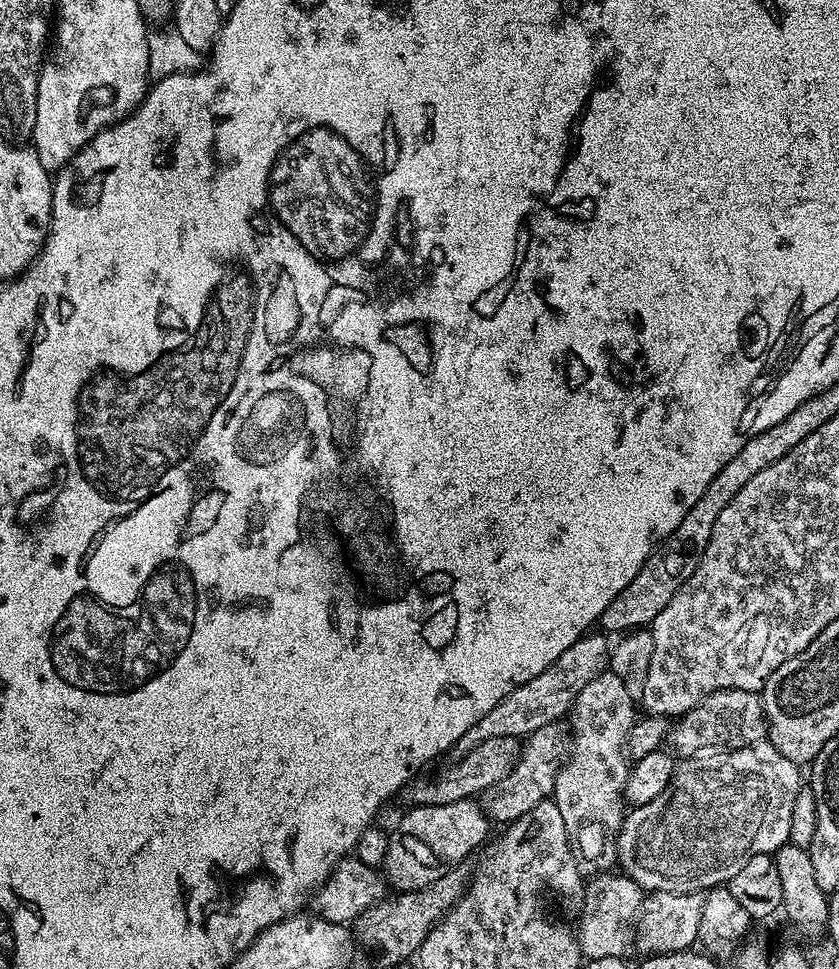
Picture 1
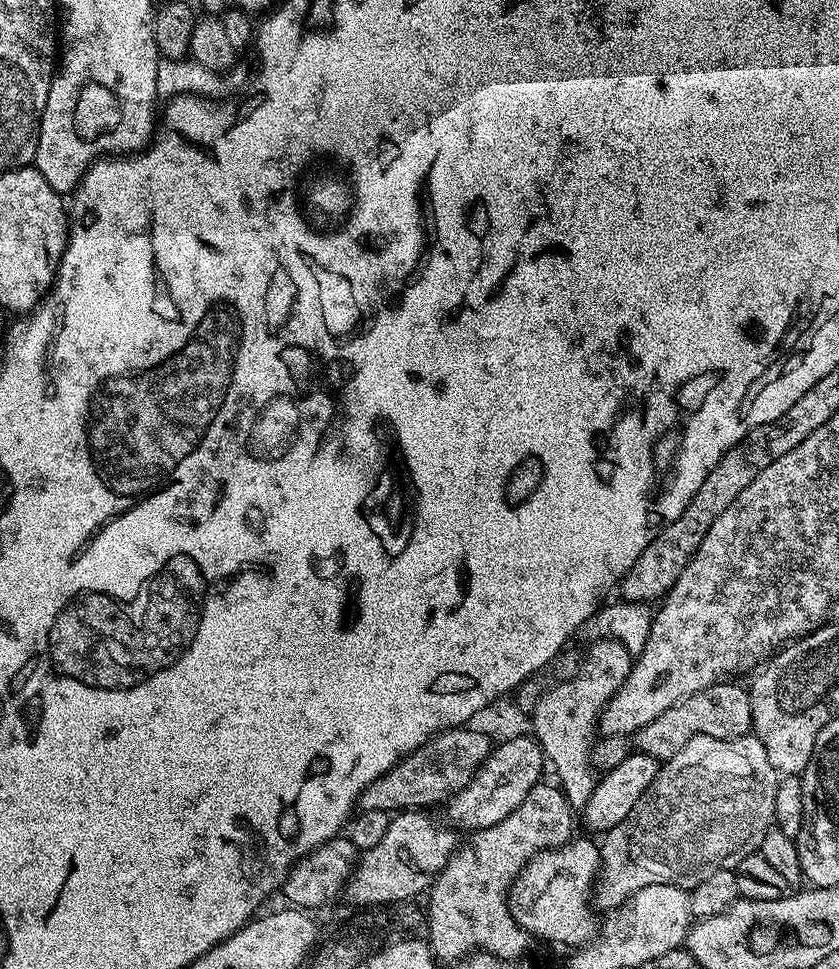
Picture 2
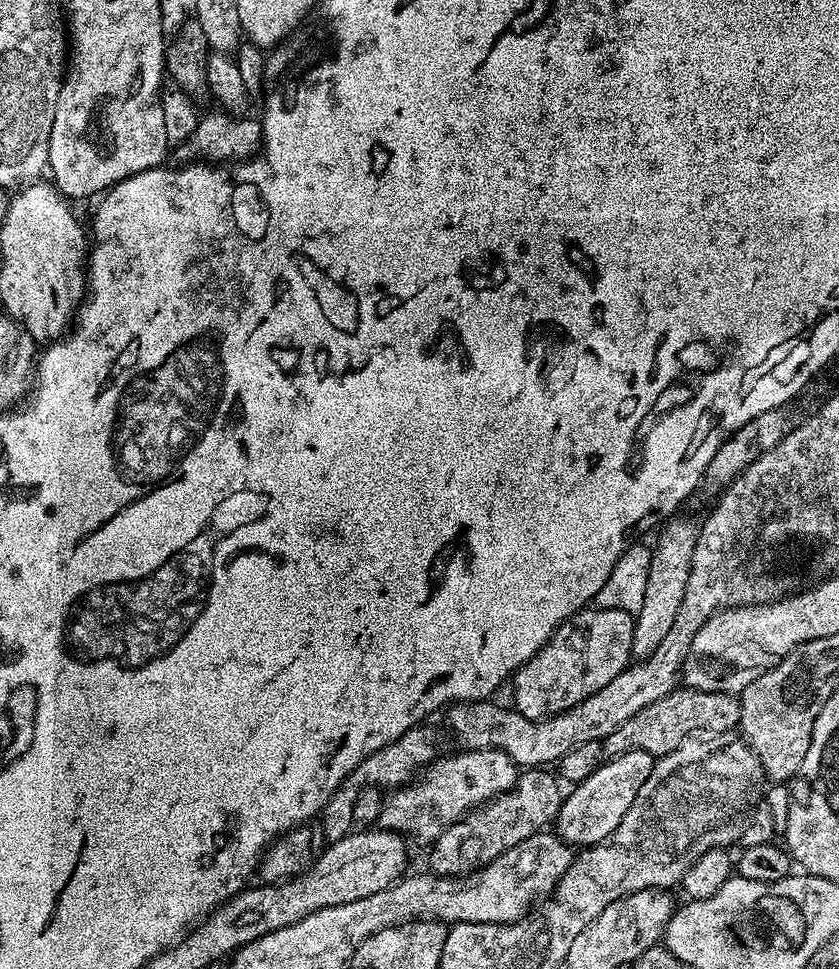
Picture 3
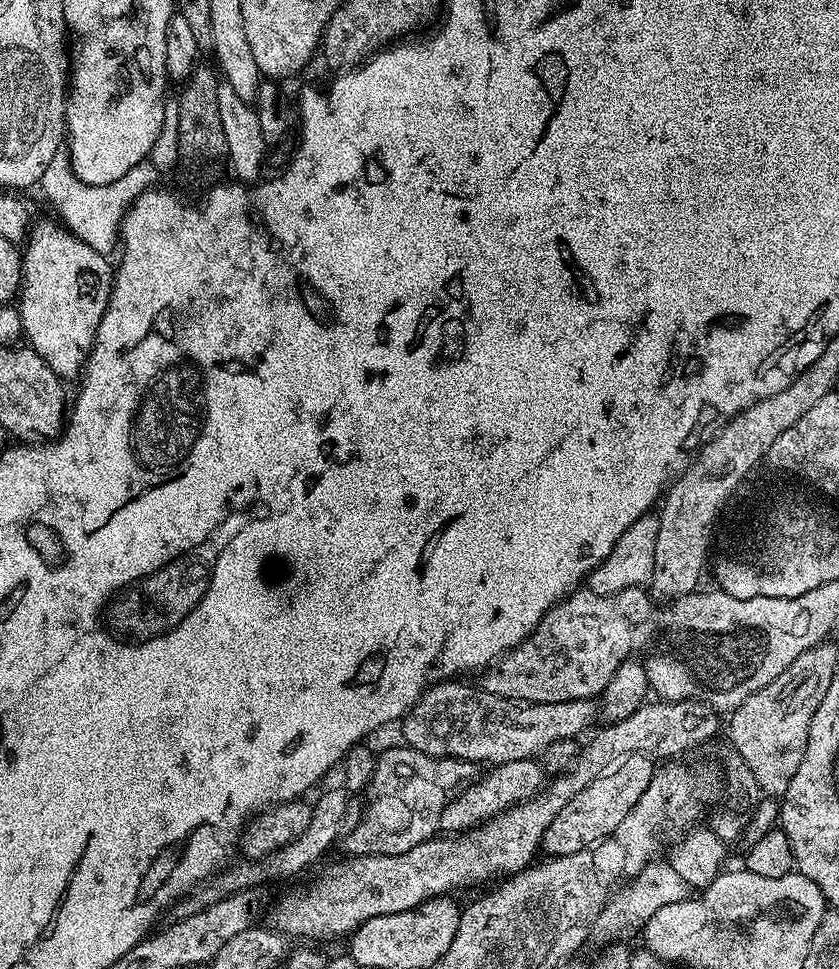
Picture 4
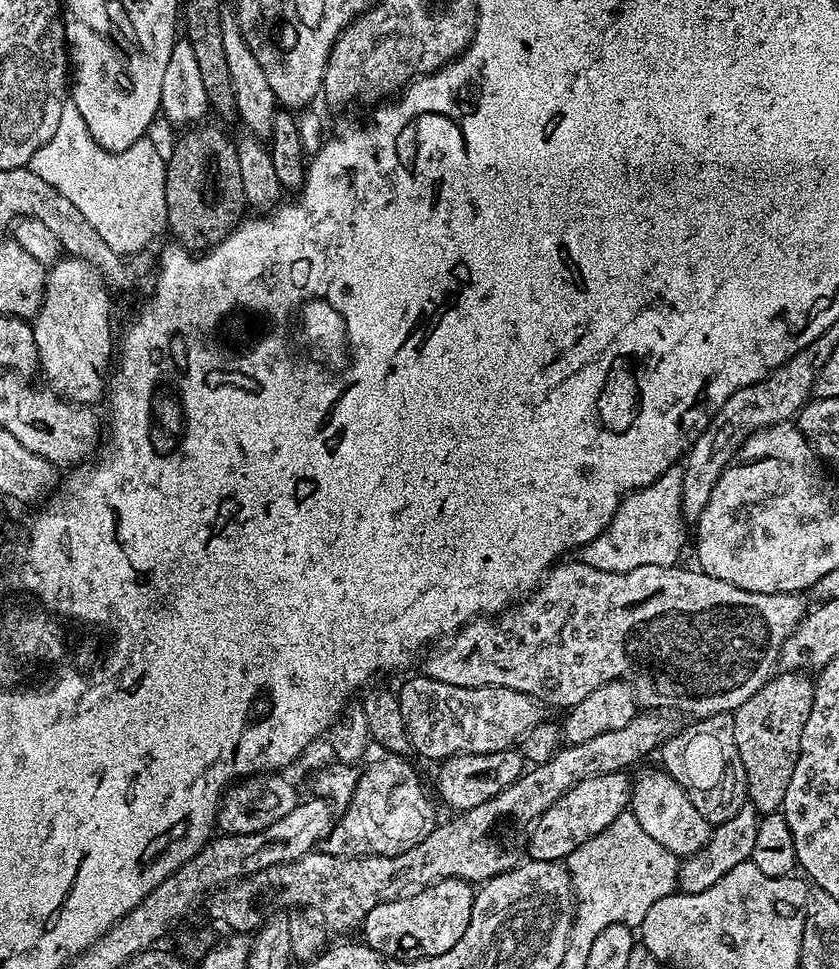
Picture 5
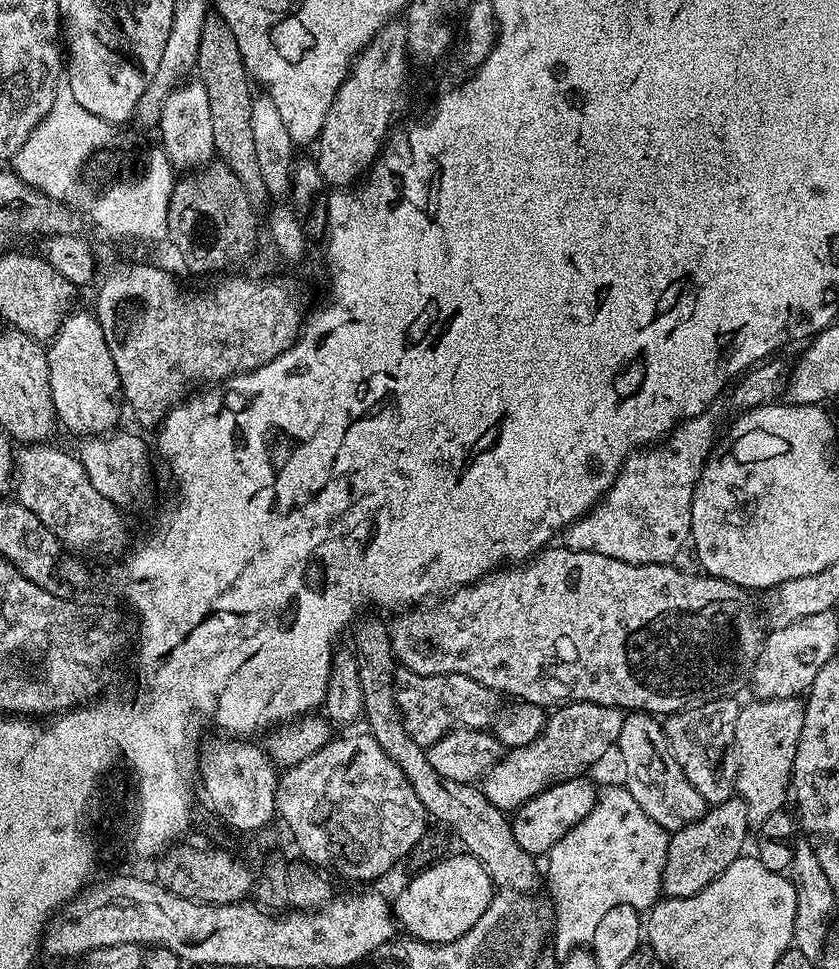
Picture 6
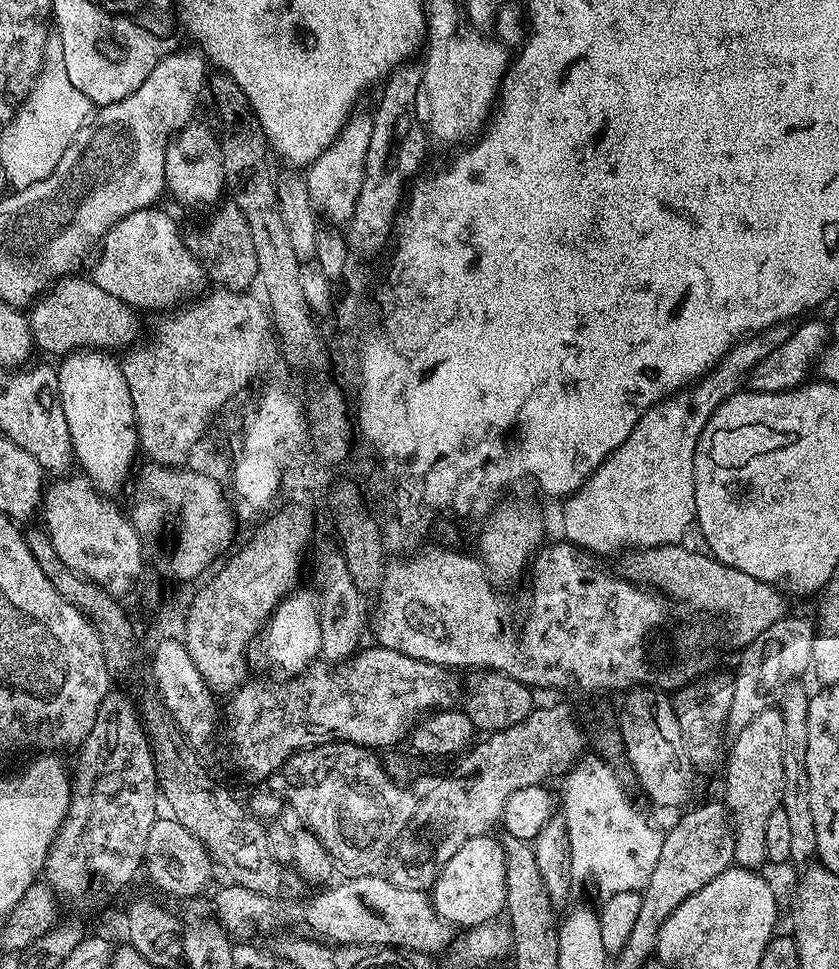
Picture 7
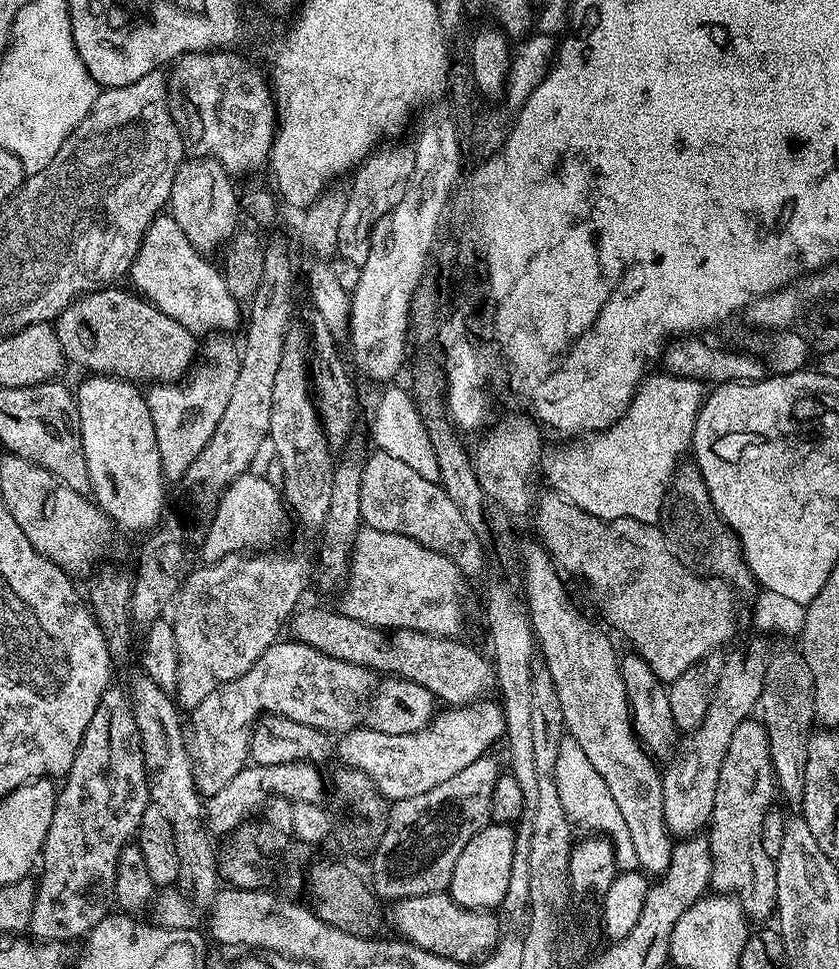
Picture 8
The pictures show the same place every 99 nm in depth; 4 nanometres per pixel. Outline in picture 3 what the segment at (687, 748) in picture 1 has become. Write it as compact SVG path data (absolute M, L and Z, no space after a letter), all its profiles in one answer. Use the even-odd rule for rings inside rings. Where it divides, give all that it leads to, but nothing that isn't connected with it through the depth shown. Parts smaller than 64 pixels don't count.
M677 686L670 694L666 694L666 698L658 698L658 702L650 702L650 706L638 710L638 714L634 714L634 718L630 718L630 722L622 722L622 726L618 726L618 730L614 730L614 734L610 734L602 741L604 754L605 757L611 758L626 754L630 750L646 750L646 754L659 758L678 750L678 746L682 746L682 742L686 742L689 736L703 733L705 730L712 734L732 732L739 722L740 701L735 695L726 692L703 692L697 688Z

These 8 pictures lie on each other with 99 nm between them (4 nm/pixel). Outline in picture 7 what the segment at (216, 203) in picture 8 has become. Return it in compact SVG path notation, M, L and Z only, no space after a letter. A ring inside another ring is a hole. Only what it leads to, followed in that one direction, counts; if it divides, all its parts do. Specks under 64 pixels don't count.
M191 122L185 125L180 132L176 133L175 136L169 140L168 145L166 146L166 166L164 167L164 187L166 189L167 195L170 197L173 196L180 204L212 204L215 205L217 201L221 199L220 195L225 195L226 185L224 183L224 167L222 166L222 154L220 153L220 141L218 139L217 133L212 132L204 124L198 124L198 122Z

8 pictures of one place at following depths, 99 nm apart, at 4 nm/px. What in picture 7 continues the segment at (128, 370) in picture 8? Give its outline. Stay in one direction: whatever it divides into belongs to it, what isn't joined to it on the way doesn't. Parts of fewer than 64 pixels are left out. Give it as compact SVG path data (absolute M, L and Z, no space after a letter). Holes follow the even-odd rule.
M80 274L57 280L27 313L33 345L39 351L41 348L44 352L53 352L56 358L81 350L127 349L141 339L140 320L136 316L139 315L131 306L114 298L114 294L106 294L92 279L84 277L83 280Z

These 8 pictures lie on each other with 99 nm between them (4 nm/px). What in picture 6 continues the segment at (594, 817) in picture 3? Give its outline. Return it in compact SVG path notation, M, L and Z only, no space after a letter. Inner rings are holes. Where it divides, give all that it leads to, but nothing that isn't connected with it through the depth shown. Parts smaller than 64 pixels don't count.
M584 776L553 782L543 792L515 809L510 821L518 846L532 857L543 857L574 825L582 822L594 810L597 795L598 788L595 788Z

